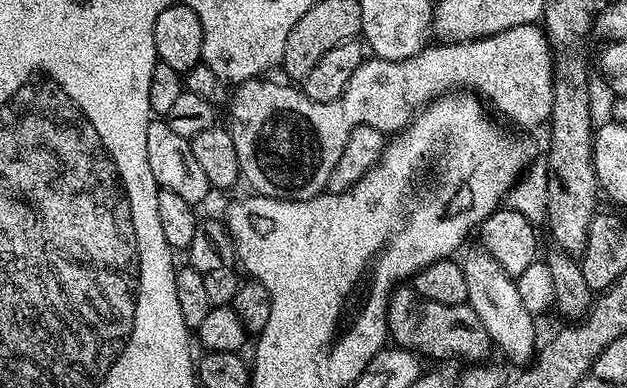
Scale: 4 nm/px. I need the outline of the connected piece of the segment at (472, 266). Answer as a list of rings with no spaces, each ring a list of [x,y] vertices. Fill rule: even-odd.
[[[475,248],[462,258],[462,265],[466,272],[466,305],[473,310],[486,332],[492,338],[493,347],[501,350],[512,362],[524,362],[528,364],[533,361],[538,350],[536,344],[536,322],[537,319],[522,304],[521,297],[516,287],[516,278],[490,256],[483,248]]]

